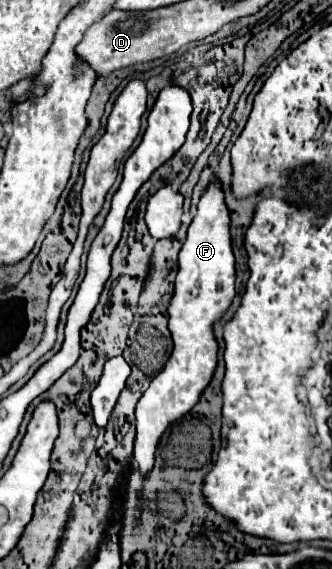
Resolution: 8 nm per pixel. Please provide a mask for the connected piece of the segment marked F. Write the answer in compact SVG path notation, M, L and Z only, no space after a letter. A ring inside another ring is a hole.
M212 177L200 197L196 217L188 227L186 241L178 255L178 275L174 281L174 295L168 305L168 329L174 349L164 369L150 381L150 387L136 405L138 431L134 441L134 461L142 473L150 473L154 467L154 453L166 427L198 403L200 393L214 375L218 343L212 335L212 323L218 321L230 307L230 301L236 295L234 279L236 271L230 245L230 213L220 181Z

